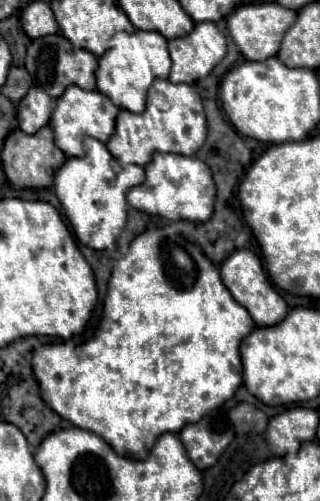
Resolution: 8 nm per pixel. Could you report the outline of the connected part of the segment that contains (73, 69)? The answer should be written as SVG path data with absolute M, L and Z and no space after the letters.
M56 33L56 35L38 37L30 43L28 57L26 57L26 71L30 73L36 87L48 91L48 95L52 95L52 97L60 97L64 93L64 89L70 85L94 89L96 87L96 79L94 79L96 63L98 63L98 59L90 51L74 49L72 43L68 43L68 39L64 39L60 33Z

